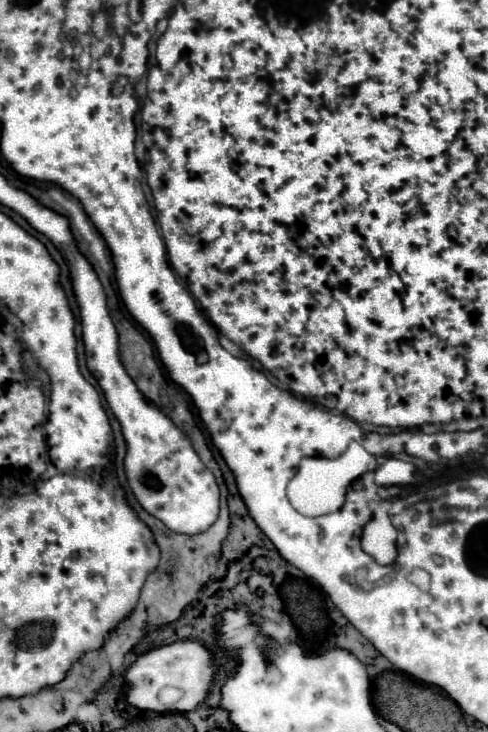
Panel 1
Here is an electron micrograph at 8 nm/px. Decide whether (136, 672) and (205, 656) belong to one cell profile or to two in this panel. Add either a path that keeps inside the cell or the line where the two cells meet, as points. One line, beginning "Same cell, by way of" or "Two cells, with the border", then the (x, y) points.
Same cell, by way of (150, 669)

